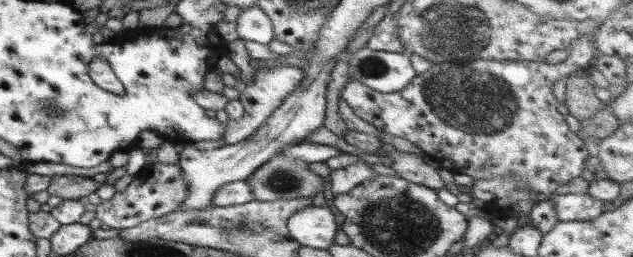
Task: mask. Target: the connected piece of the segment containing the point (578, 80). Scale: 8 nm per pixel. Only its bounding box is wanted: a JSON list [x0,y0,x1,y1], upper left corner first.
[564,76,603,122]

